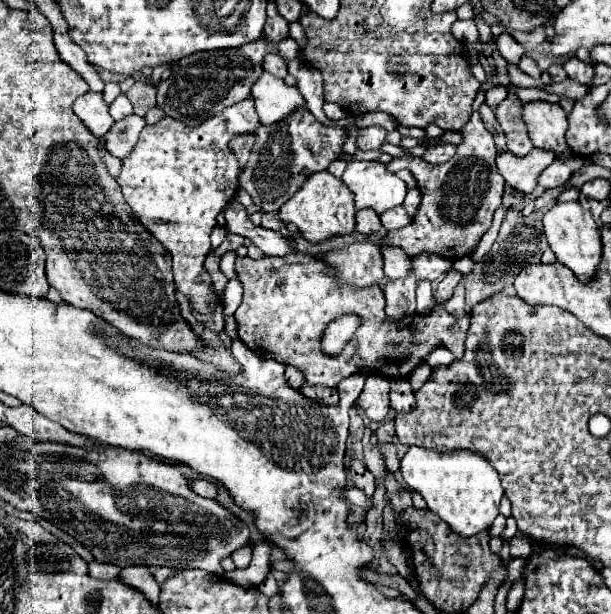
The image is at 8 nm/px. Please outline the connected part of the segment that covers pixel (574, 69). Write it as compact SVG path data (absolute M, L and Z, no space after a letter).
M569 58L569 60L563 64L563 68L567 70L569 78L577 80L577 82L583 84L583 86L589 86L589 80L593 80L593 66L591 66L591 64L585 64L585 62L577 60L577 58Z

